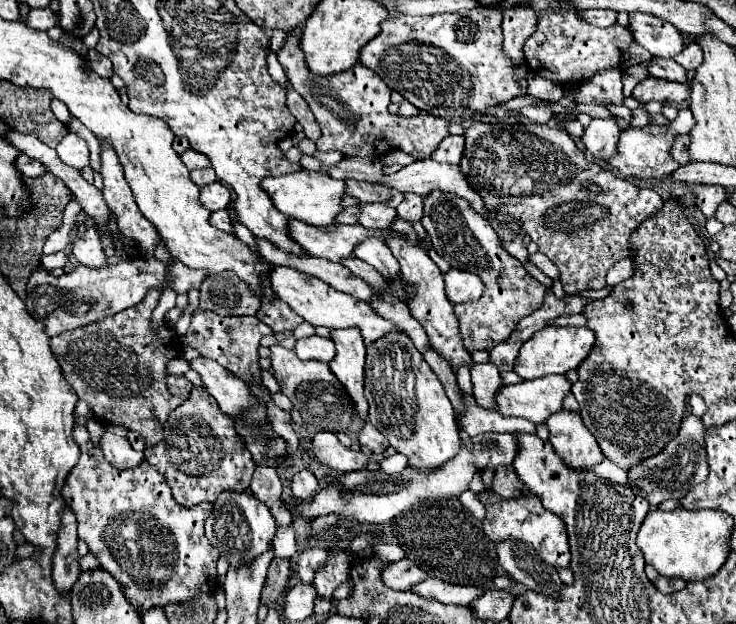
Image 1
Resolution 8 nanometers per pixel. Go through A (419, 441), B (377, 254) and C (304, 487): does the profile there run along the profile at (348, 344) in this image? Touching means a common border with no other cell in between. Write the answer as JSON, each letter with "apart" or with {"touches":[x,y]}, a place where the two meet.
{"A":{"touches":[363,384]},"B":"apart","C":"apart"}

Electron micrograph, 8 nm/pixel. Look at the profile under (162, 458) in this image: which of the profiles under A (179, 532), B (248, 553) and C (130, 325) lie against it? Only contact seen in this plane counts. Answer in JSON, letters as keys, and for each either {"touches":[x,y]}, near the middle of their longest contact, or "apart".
{"A":{"touches":[170,487]},"B":{"touches":[231,490]},"C":{"touches":[166,420]}}

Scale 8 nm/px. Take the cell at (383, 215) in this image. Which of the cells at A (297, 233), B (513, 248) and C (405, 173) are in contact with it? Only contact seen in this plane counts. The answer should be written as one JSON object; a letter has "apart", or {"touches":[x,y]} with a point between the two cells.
{"A":{"touches":[370,228]},"B":"apart","C":"apart"}

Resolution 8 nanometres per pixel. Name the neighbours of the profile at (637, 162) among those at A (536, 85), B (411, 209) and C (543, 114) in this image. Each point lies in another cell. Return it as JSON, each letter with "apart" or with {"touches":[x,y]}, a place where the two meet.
{"A":"apart","B":"apart","C":"apart"}

